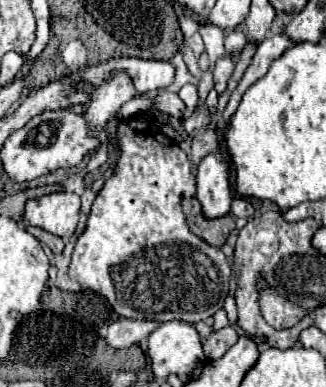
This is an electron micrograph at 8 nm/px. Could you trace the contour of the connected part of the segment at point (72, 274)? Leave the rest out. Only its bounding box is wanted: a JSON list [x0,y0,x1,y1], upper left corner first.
[69,118,231,324]

